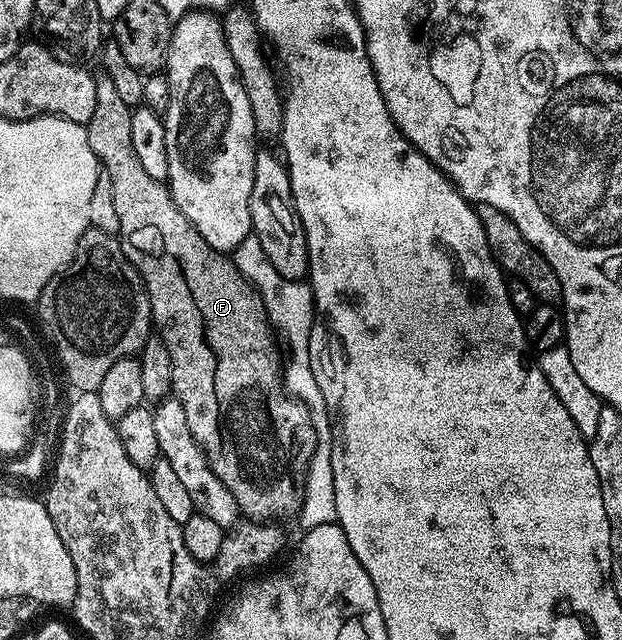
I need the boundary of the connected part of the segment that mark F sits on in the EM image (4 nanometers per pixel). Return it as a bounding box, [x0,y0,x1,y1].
[85,75,319,523]

